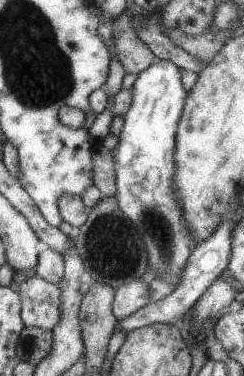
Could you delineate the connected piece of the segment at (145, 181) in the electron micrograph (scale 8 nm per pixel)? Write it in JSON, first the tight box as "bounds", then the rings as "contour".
{"bounds":[111,59,196,287],"contour":[[[155,59],[149,67],[137,74],[131,87],[131,104],[123,118],[123,128],[119,133],[119,141],[111,151],[115,173],[115,199],[119,210],[135,225],[145,249],[147,249],[148,261],[146,270],[151,269],[156,279],[171,283],[174,287],[179,283],[181,271],[185,267],[185,261],[189,253],[196,247],[193,237],[189,235],[183,213],[177,201],[177,195],[173,191],[171,175],[173,175],[173,155],[175,154],[176,126],[181,116],[186,92],[180,82],[181,69],[173,65],[171,61]]]}

